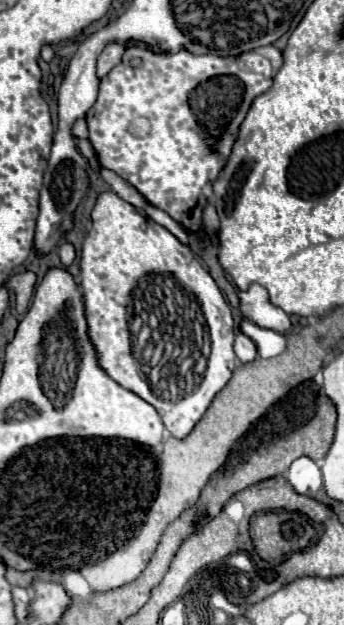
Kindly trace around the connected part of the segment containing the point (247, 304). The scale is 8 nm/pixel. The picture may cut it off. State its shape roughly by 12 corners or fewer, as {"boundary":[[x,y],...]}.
{"boundary":[[261,285],[237,289],[241,313],[259,327],[287,333],[289,315]]}

